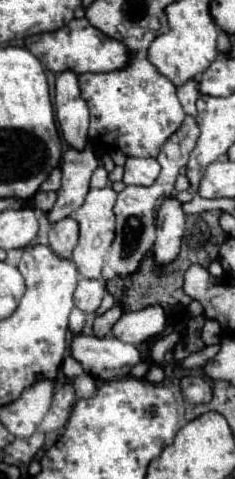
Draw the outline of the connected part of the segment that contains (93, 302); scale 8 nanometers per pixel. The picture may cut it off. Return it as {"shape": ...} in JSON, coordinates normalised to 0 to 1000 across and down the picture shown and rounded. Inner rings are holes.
{"shape":[[[345,580],[336,597],[319,605],[319,639],[353,651],[404,651],[438,626],[447,597],[430,585],[379,585]]]}

